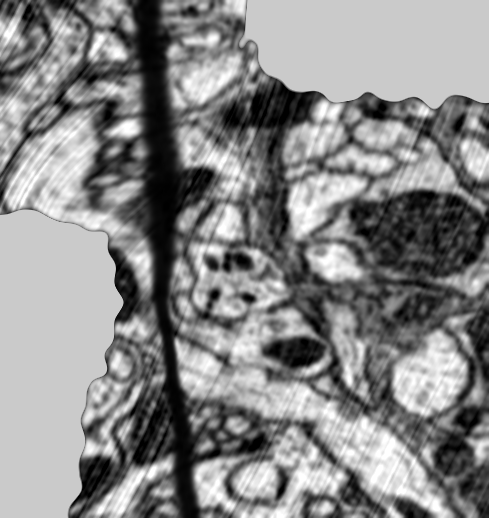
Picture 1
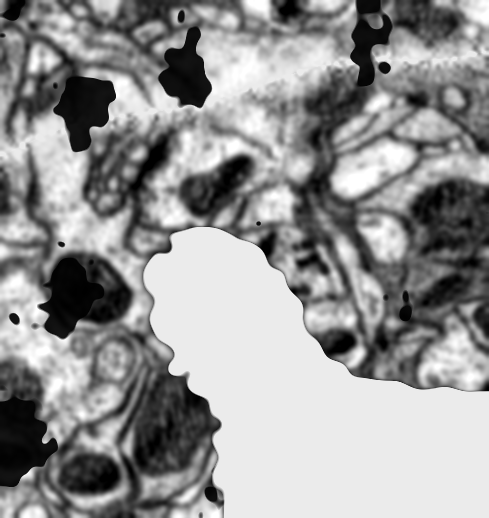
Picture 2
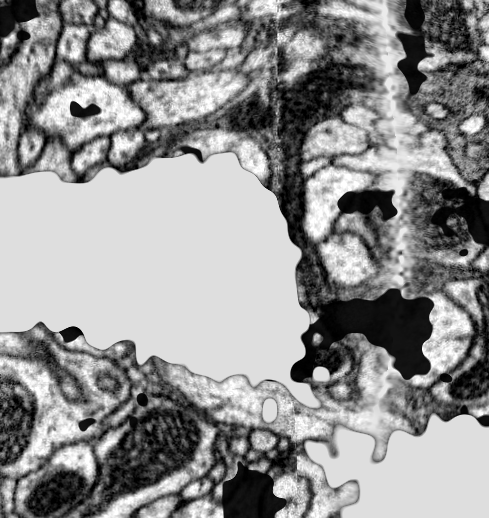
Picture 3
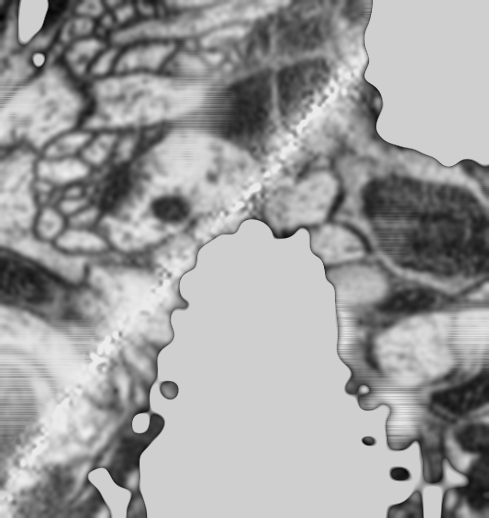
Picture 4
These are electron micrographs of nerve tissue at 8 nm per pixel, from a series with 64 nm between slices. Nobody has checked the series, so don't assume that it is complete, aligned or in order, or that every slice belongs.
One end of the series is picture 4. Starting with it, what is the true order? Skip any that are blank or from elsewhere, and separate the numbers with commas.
4, 3, 1, 2

